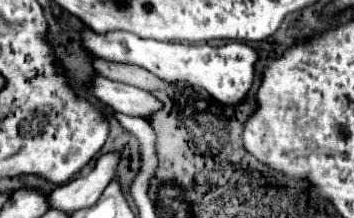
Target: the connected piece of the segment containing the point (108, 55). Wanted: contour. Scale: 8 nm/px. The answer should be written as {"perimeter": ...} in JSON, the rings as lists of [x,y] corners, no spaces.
{"perimeter":[[[84,29],[82,43],[86,49],[90,49],[94,55],[102,59],[138,65],[166,81],[172,83],[184,81],[192,87],[200,87],[216,101],[228,107],[238,107],[246,99],[254,83],[254,69],[258,61],[258,53],[240,41],[230,41],[228,45],[212,47],[212,45],[186,45],[186,43],[162,43],[152,39],[140,39],[126,31],[112,31],[106,35],[98,35],[92,29]]]}

